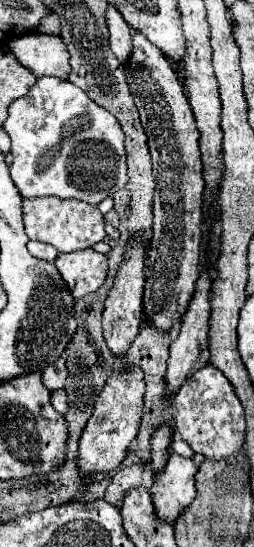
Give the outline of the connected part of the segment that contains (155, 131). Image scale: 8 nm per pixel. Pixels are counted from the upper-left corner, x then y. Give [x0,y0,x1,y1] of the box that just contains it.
[126,33,202,333]

